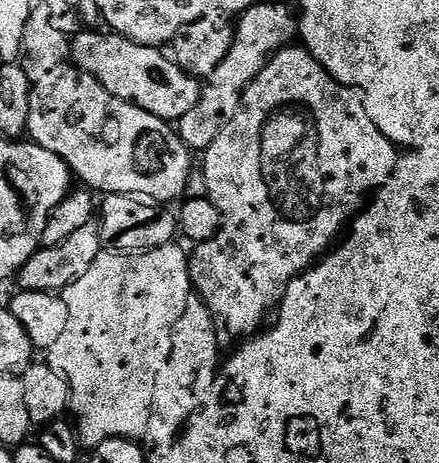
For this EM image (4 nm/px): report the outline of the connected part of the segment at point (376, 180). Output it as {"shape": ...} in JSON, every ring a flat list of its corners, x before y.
{"shape":[[291,44,286,49,279,50,271,58,269,64,260,72,260,76,256,76,254,83,242,93,242,106,236,112,236,116,232,116,232,120,224,124,224,132,220,132,220,136,212,140,212,144,201,155,202,162,200,158,202,178,206,181,204,194,212,204,216,204,216,208,222,214,222,229,212,240,197,243,193,247,194,254,192,250,189,255,190,280,197,297,206,305,208,312,214,318,214,326,223,339,246,340,263,329,262,321,269,314,271,317,272,312,277,311,282,305,282,298,286,295,290,282,294,278,302,277,343,237,344,231,358,217,371,195,378,187,394,177,394,172,398,169,399,157,399,147,395,146,388,136,384,136,384,132,376,128,372,116,368,116,363,95,355,87,338,81,337,77,307,47]]}

